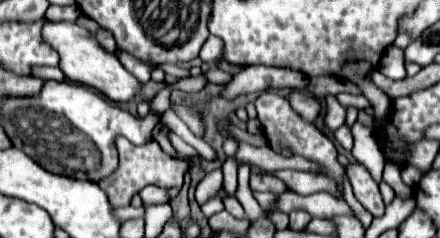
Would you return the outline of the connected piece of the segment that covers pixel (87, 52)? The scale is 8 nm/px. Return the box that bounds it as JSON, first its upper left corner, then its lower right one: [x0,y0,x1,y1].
[42,21,140,101]

